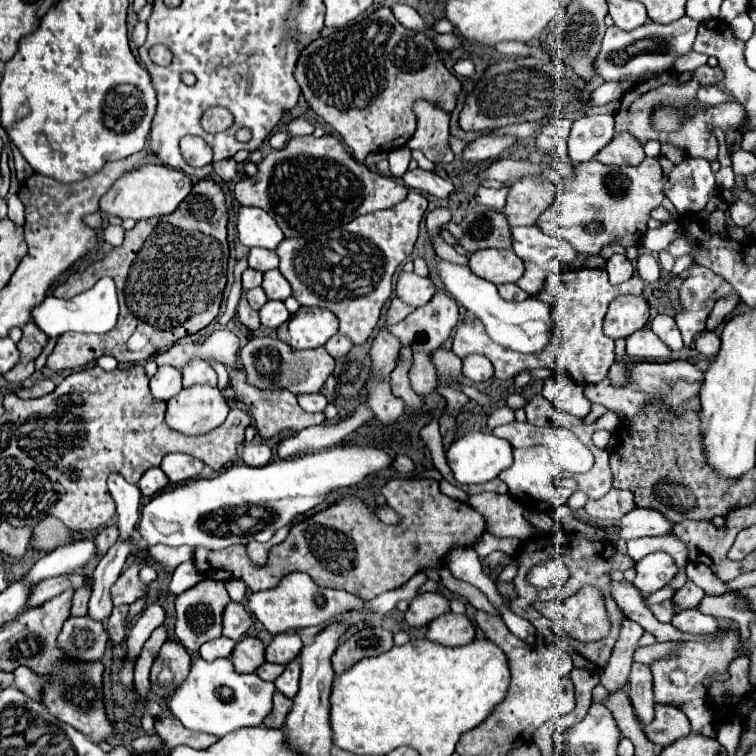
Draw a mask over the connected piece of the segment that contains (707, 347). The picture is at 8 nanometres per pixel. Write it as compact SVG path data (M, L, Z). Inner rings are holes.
M702 332L696 340L696 350L708 358L714 358L720 352L720 338L716 332Z

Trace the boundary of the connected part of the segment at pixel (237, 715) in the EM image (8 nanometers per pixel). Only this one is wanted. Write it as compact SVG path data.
M218 658L214 662L194 660L188 678L176 688L176 694L168 698L168 710L188 728L196 732L206 732L216 738L226 736L244 726L260 726L266 714L272 710L272 694L276 686L258 678L258 674L238 674L228 658Z

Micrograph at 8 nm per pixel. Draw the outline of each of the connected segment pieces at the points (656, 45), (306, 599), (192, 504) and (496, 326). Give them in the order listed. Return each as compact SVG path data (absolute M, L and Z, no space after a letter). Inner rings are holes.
M682 16L680 20L666 26L656 22L646 22L644 26L630 32L624 32L618 26L608 26L600 44L600 52L594 60L594 70L604 82L620 82L622 78L640 80L648 74L670 70L674 68L678 56L692 52L696 32L698 32L698 22L688 16Z
M292 572L286 574L276 588L270 590L260 590L247 597L247 607L270 634L278 632L288 632L304 626L318 626L322 622L328 622L332 616L346 612L352 608L352 602L358 604L358 598L344 590L332 590L332 588L322 588L318 586L308 574L304 572Z
M334 446L314 454L270 462L260 468L236 464L214 478L188 480L174 490L156 494L142 508L140 522L126 542L132 550L148 550L156 544L186 544L192 548L202 546L206 550L222 550L252 540L268 542L278 528L312 514L330 490L356 486L368 474L378 472L388 464L390 456L384 450L370 446Z
M440 260L438 268L440 268L440 278L444 282L446 292L452 294L458 304L470 310L484 324L488 336L496 344L522 354L540 354L550 344L554 318L552 318L552 306L548 302L542 302L536 296L530 296L524 302L510 302L498 294L496 284L478 278L466 266Z

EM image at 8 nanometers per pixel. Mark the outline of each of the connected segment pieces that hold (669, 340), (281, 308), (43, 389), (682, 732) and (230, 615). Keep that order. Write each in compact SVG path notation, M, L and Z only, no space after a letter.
M658 314L650 322L652 332L670 348L670 350L680 350L682 348L682 336L680 330L670 314Z
M268 300L262 308L260 308L260 320L264 326L268 328L278 328L282 322L286 322L290 318L290 312L286 310L284 302L280 300Z
M44 378L40 382L36 382L32 388L16 388L14 394L18 394L20 398L40 398L40 396L46 396L54 390L54 382Z
M656 706L656 718L652 724L644 726L644 732L650 742L658 746L670 746L678 738L690 734L690 720L688 716L674 706Z
M230 602L222 612L222 636L238 642L254 624L252 614L240 602Z

